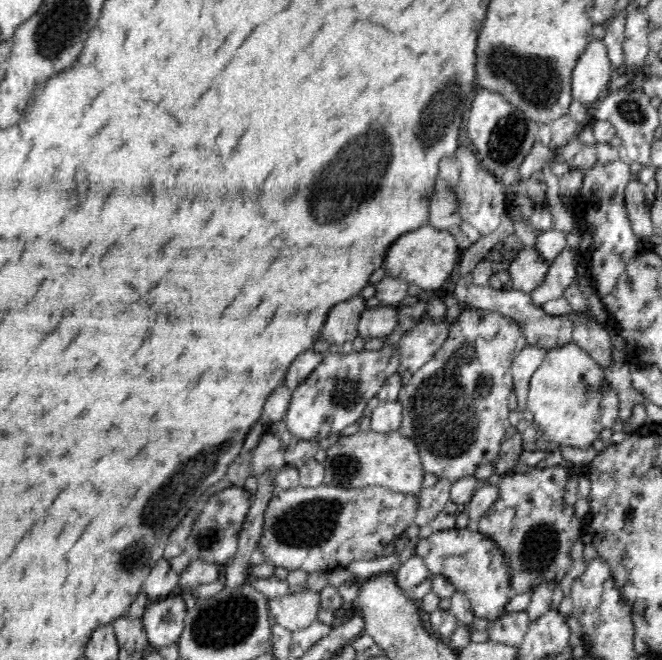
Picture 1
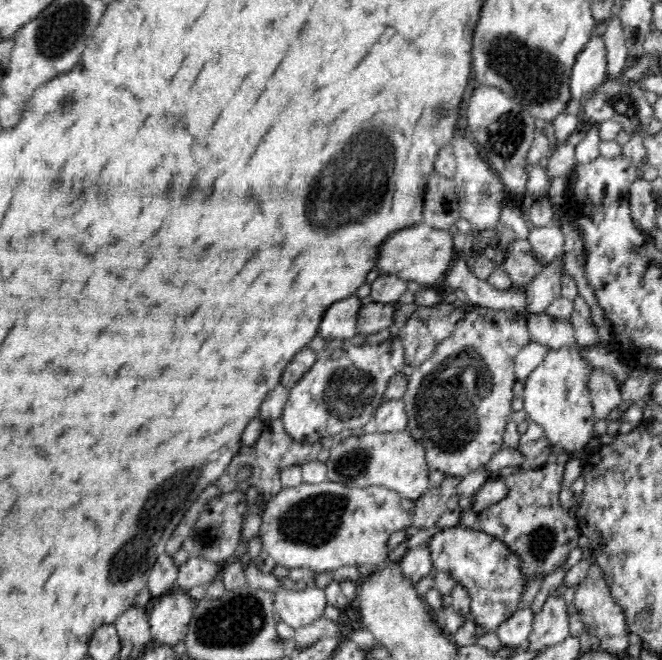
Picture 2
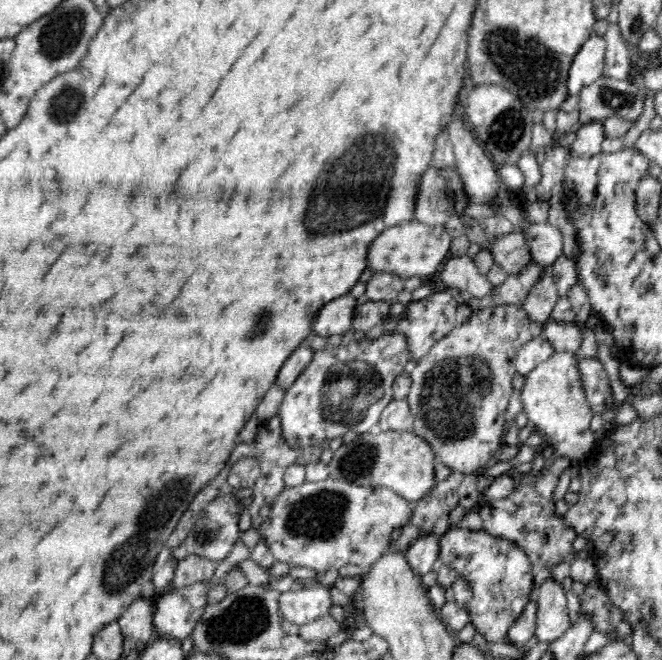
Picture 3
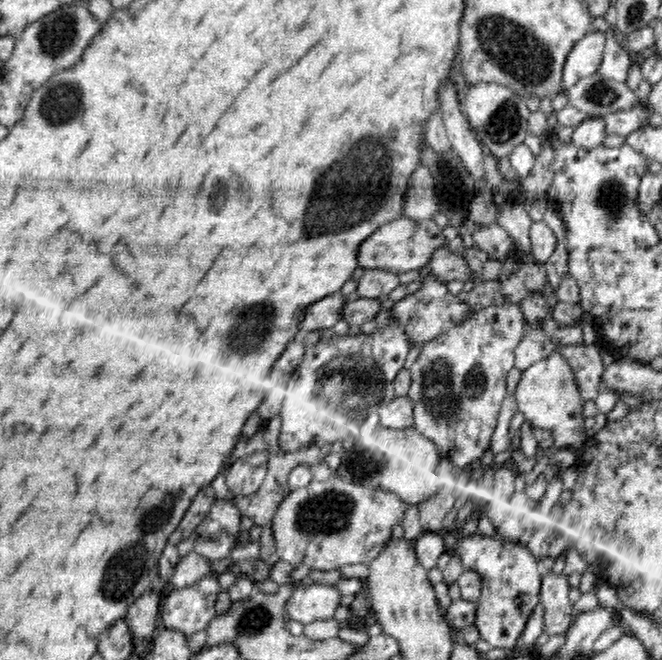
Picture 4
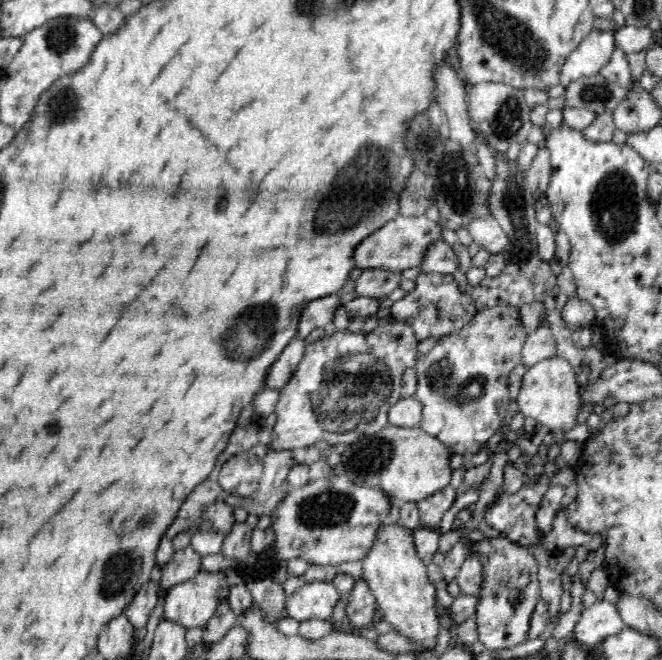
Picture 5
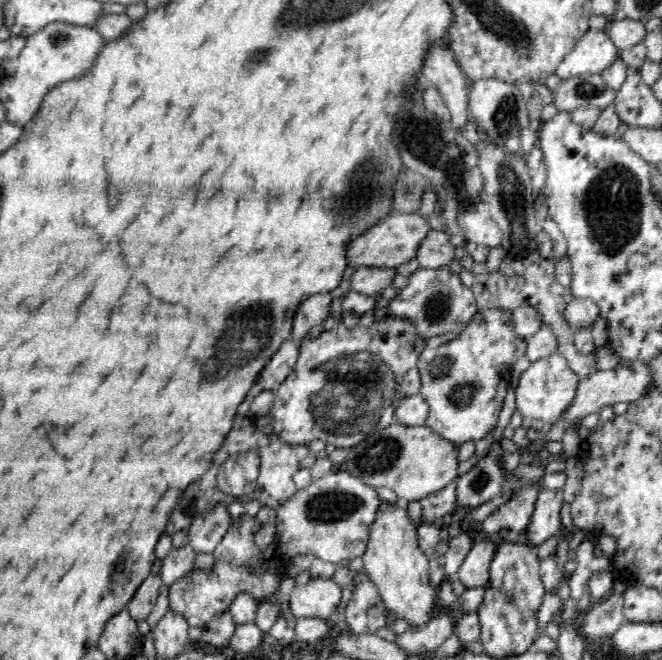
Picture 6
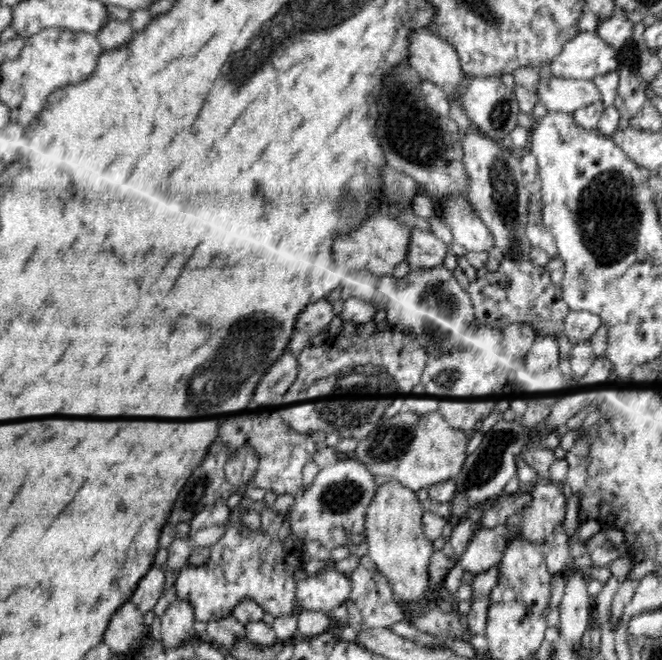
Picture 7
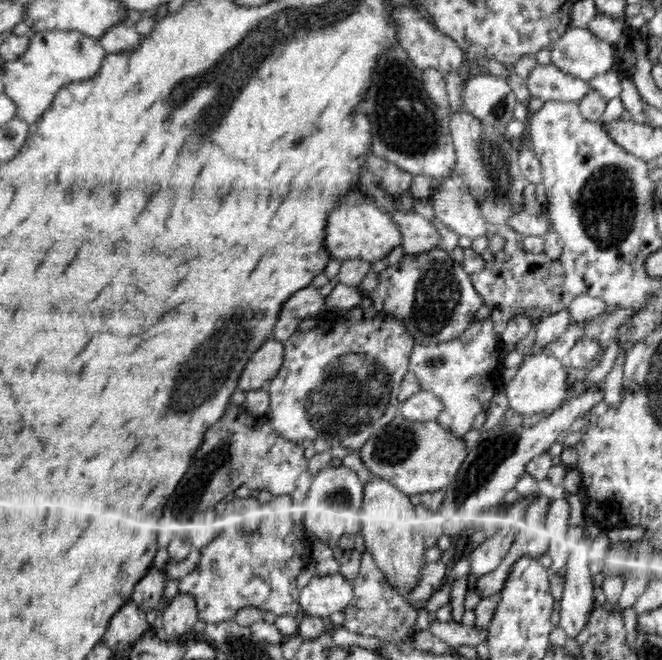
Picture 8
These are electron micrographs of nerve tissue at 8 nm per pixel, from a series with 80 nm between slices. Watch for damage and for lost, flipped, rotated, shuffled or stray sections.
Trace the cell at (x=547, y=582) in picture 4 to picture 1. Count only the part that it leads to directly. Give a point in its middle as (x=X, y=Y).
(x=548, y=637)

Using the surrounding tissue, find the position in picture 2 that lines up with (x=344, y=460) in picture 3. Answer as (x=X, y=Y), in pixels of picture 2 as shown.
(x=344, y=460)

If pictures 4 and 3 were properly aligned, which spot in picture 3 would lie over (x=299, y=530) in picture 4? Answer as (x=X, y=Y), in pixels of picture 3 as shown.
(x=296, y=529)

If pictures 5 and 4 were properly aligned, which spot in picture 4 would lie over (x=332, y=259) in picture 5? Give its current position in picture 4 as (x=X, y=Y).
(x=329, y=258)

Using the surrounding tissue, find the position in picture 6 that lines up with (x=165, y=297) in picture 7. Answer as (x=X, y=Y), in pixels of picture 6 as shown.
(x=160, y=287)

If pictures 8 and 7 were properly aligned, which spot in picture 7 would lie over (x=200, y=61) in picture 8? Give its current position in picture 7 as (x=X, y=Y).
(x=200, y=64)

